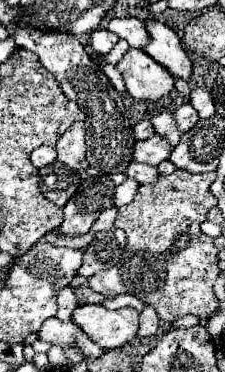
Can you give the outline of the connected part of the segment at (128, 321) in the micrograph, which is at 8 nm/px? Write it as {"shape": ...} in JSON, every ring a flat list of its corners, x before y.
{"shape":[[102,304,80,306,72,314,72,322,78,324,88,338,104,350,122,348,138,332,138,310,120,308,106,310]]}

